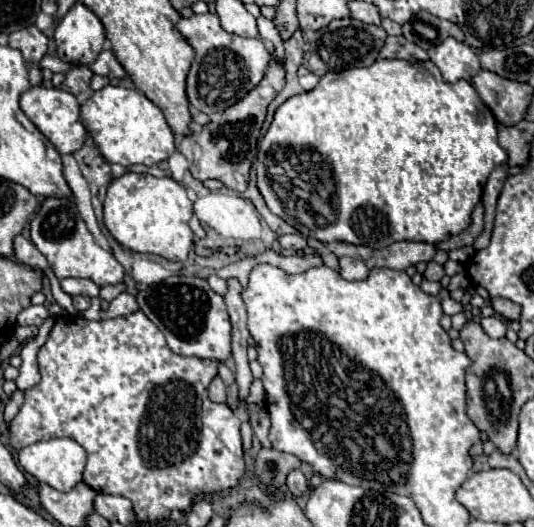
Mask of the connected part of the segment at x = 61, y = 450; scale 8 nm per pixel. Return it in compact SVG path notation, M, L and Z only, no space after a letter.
M52 438L46 442L30 444L24 450L20 450L18 462L20 462L22 470L30 472L40 482L44 482L60 492L68 492L68 490L72 490L72 486L76 486L82 480L82 472L86 466L86 450L72 438Z

